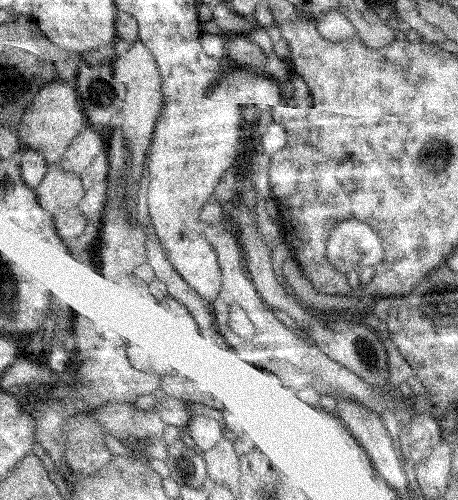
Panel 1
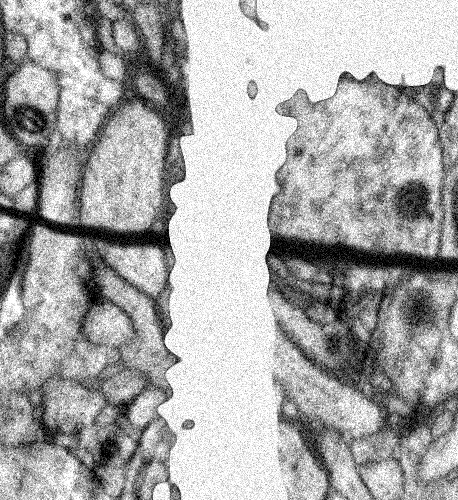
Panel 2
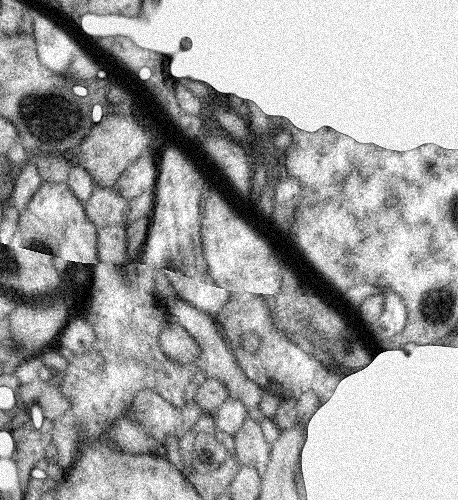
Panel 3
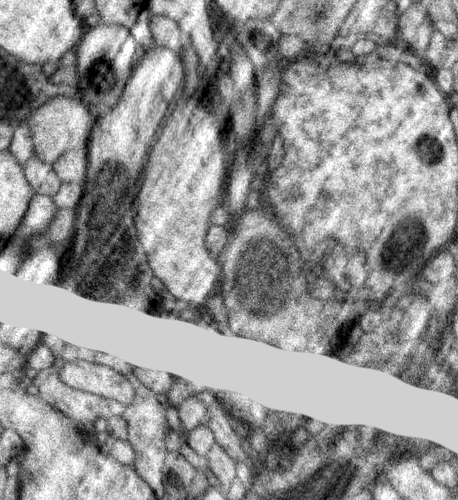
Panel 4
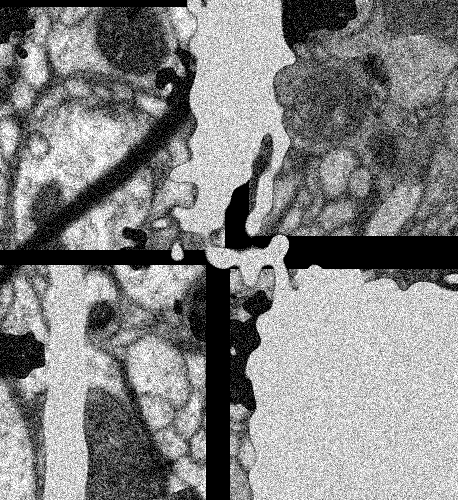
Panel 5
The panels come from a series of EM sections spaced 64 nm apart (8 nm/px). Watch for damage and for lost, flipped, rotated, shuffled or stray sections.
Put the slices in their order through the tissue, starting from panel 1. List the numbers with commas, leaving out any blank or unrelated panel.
1, 2, 3, 4, 5

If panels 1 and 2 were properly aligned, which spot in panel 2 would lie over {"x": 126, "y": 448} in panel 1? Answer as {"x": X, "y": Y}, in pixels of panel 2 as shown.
{"x": 47, "y": 434}

